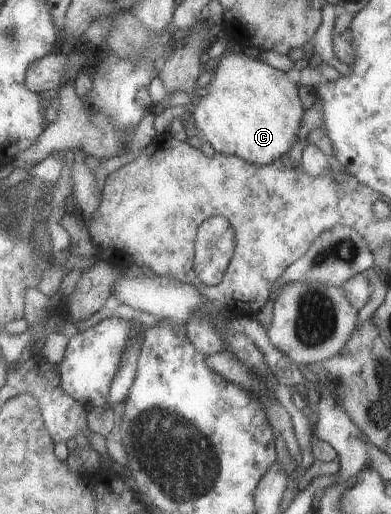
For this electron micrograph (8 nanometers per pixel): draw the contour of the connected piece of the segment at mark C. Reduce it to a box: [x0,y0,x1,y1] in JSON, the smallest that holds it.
[190,38,306,165]

